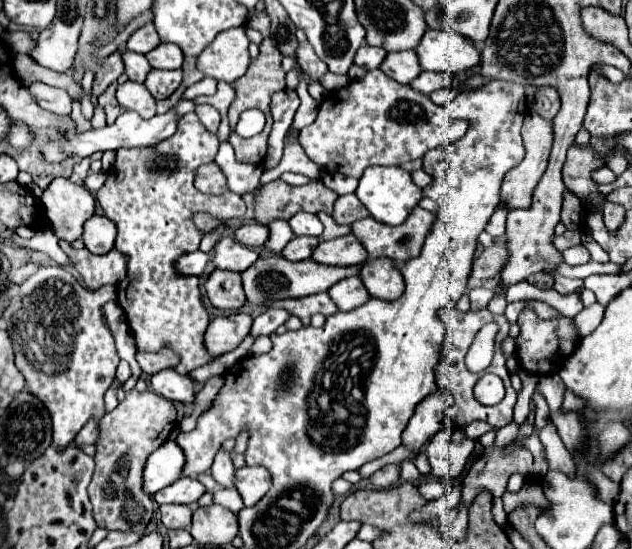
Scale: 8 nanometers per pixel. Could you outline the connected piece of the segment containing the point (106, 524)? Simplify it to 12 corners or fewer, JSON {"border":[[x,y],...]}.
{"border":[[132,389],[100,421],[88,487],[96,527],[144,533],[146,457],[176,407]]}

